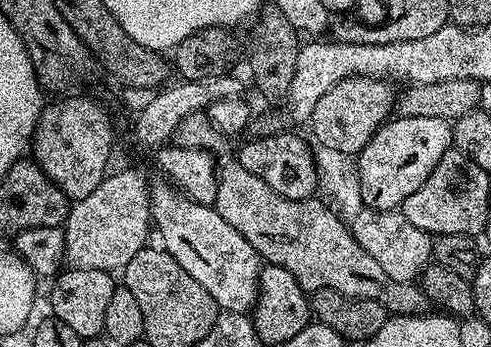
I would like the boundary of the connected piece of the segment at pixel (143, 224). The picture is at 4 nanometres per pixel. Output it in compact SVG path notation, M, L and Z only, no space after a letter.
M134 169L111 172L105 176L102 185L98 185L98 188L90 193L90 196L75 200L71 204L63 232L65 260L69 266L98 268L109 273L115 272L114 269L123 270L134 254L147 246L148 235L152 233L150 183L147 183L145 177Z

